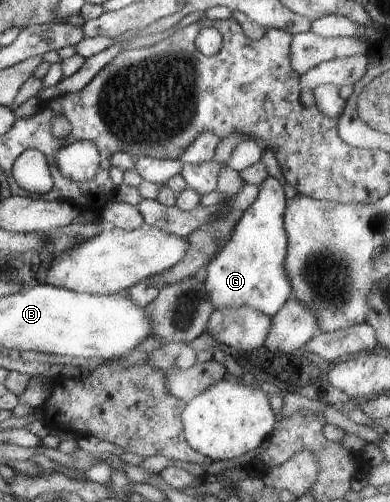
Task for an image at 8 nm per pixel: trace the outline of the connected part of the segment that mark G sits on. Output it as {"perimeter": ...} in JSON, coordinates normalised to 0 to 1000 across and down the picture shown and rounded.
{"perimeter":[[[687,351],[662,371],[656,396],[603,434],[590,476],[528,528],[523,580],[549,608],[569,612],[641,612],[697,631],[741,594],[744,552],[728,536],[733,464],[728,464],[731,384],[721,363]]]}

